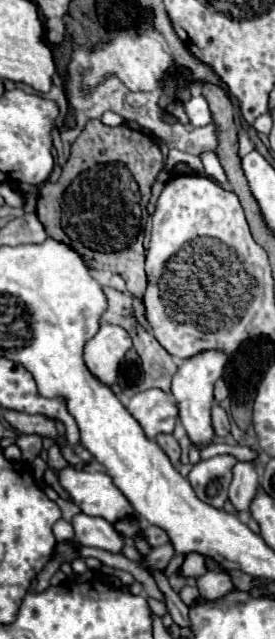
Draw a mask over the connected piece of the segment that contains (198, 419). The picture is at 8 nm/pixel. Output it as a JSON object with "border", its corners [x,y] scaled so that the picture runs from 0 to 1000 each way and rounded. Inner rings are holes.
{"border":[[[745,549],[716,559],[695,559],[680,565],[658,568],[658,574],[644,577],[636,590],[629,590],[629,603],[622,603],[622,615],[644,628],[644,653],[651,662],[673,668],[680,684],[702,696],[716,696],[724,703],[738,703],[745,696],[760,696],[782,684],[775,668],[767,668],[767,637],[775,637],[775,603],[782,596],[804,590],[811,574],[818,574],[825,556],[804,549]]]}

